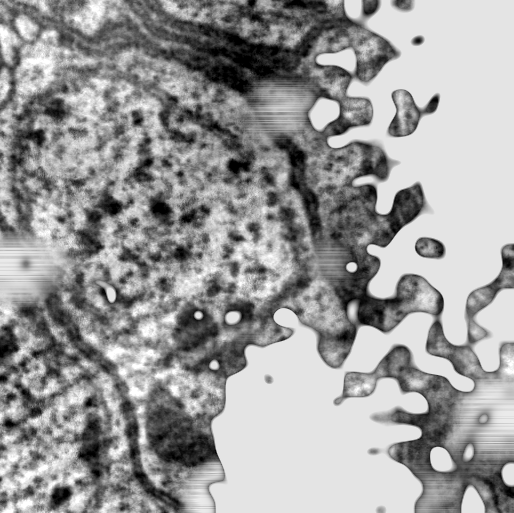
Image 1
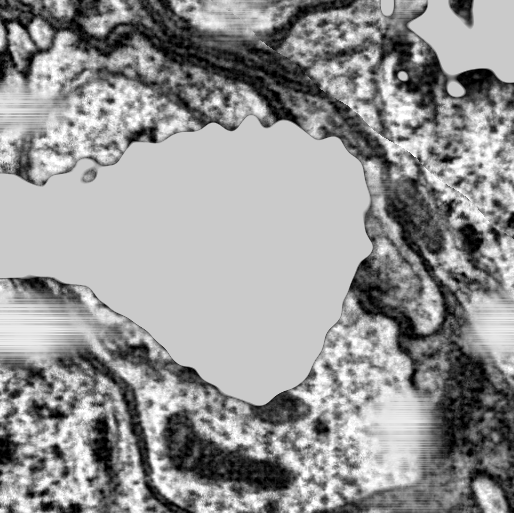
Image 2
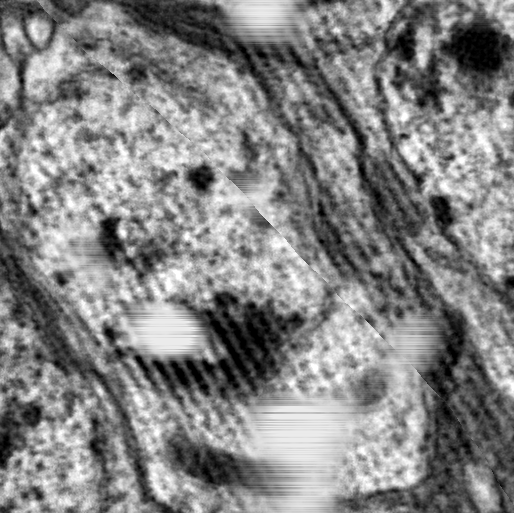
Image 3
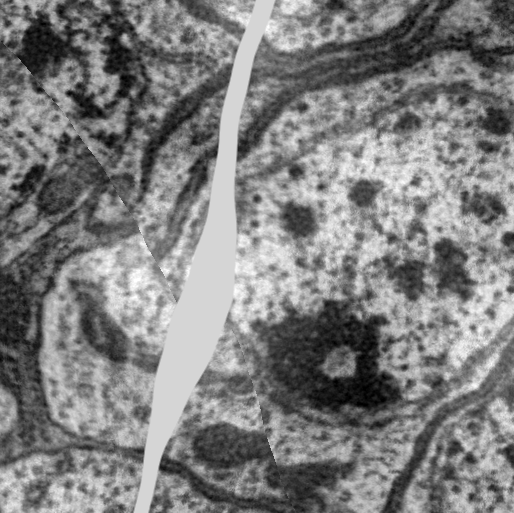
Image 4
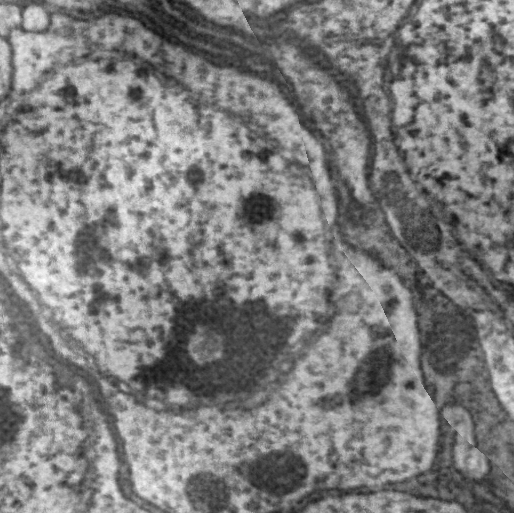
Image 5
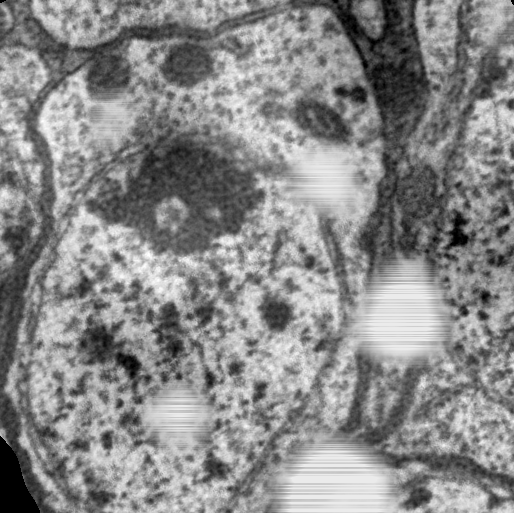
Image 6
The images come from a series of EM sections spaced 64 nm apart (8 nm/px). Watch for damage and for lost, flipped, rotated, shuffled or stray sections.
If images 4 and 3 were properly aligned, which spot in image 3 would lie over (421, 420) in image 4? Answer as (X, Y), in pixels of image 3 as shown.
(122, 394)

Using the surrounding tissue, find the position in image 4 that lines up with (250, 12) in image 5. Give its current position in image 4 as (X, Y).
(303, 45)

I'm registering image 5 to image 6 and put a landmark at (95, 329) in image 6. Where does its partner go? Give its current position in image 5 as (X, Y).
(88, 271)

